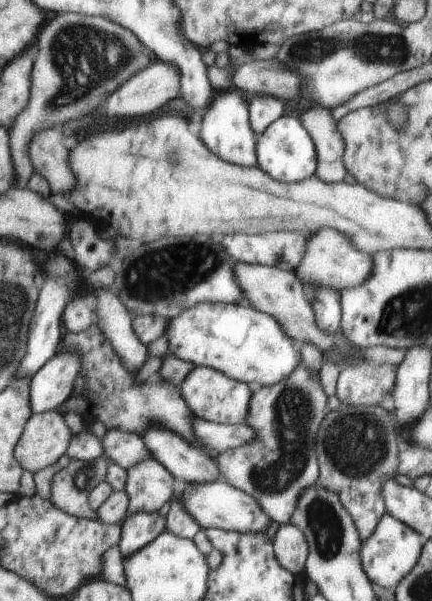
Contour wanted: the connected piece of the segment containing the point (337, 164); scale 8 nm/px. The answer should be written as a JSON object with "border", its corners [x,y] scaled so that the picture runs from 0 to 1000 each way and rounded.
{"border":[[[750,176],[718,178],[694,191],[694,198],[736,251],[729,293],[748,303],[792,303],[803,290],[794,273],[801,241],[771,188]]]}

